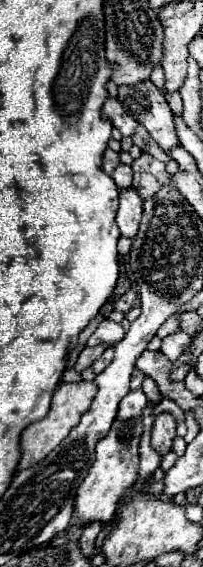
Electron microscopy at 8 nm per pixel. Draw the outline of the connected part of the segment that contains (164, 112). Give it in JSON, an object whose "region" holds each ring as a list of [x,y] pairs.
{"region":[[[152,81],[134,87],[118,87],[118,101],[124,111],[146,127],[150,137],[168,153],[180,145],[174,125],[174,113],[160,89]]]}

